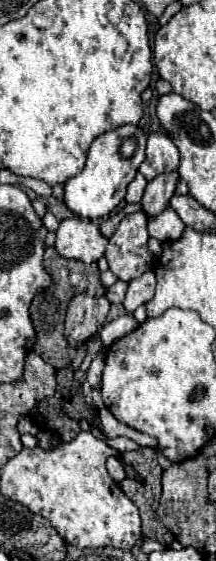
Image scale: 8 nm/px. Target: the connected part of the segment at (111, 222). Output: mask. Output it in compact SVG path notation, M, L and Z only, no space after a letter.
M125 205L117 215L109 217L109 219L105 219L105 221L101 223L101 233L103 233L105 237L111 237L113 231L115 231L115 227L119 225L119 221L121 221L127 213L131 213L131 211L139 211L139 209L141 209L141 205Z

